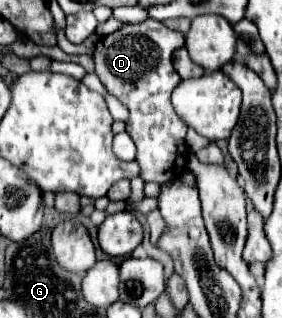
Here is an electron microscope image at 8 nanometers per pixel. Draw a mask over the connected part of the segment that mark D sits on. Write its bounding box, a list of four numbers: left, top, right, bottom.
[95,18,187,182]

